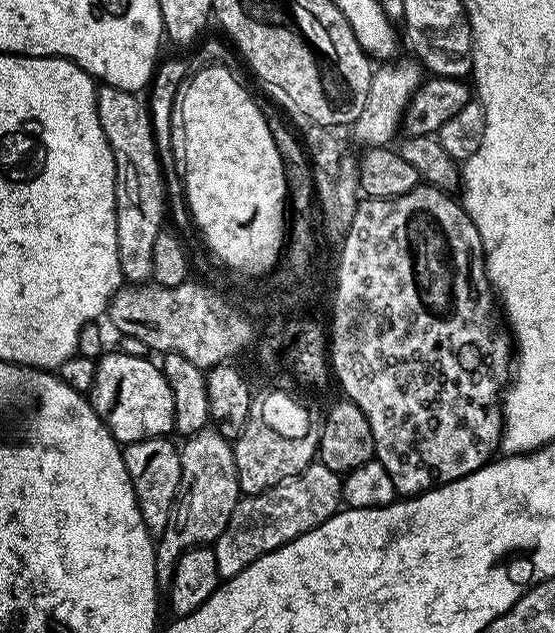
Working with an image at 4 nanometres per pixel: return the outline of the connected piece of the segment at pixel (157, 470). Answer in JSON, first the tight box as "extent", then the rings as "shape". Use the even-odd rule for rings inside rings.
{"extent":[123,437,181,535],"shape":[[[148,437],[142,441],[130,441],[123,449],[123,463],[133,484],[143,523],[153,535],[164,533],[169,522],[173,520],[173,506],[177,504],[181,451],[171,442],[169,437]]]}

